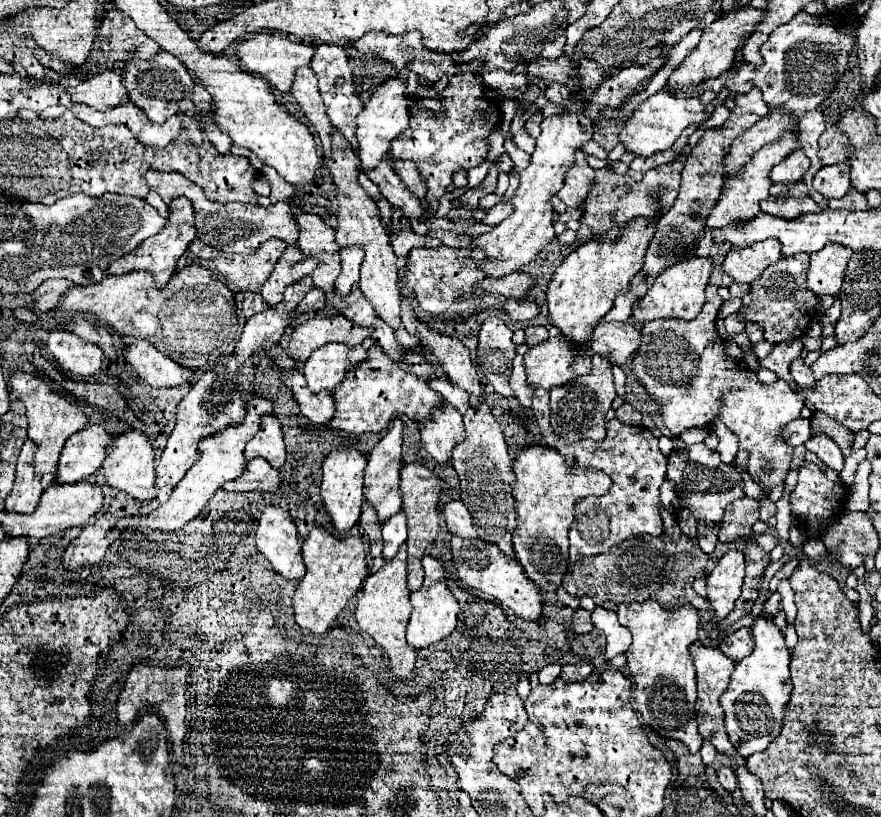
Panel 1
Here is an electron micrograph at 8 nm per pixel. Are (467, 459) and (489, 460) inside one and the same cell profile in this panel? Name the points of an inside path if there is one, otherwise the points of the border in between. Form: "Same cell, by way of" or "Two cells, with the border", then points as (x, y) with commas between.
Same cell, by way of (478, 461)

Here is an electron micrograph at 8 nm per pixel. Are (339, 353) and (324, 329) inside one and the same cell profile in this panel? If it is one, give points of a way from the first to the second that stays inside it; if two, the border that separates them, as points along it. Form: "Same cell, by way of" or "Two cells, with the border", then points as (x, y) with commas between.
Two cells, with the border (301, 366), (316, 349), (328, 343), (345, 343), (350, 347), (366, 344)

